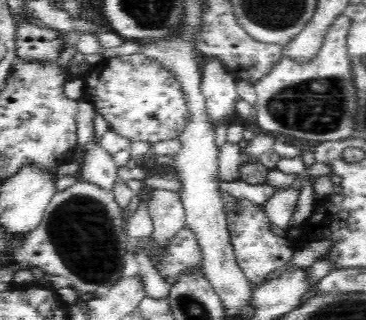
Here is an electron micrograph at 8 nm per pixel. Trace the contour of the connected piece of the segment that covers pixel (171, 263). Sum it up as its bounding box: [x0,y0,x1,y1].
[159,225,203,285]

